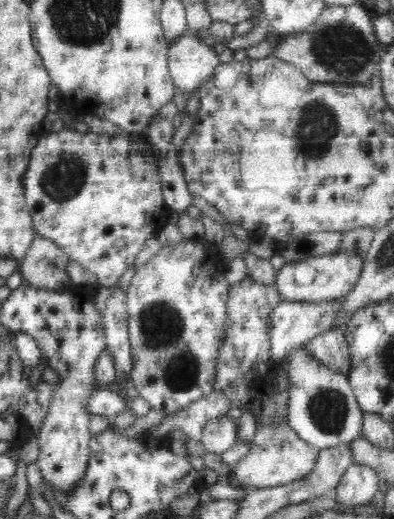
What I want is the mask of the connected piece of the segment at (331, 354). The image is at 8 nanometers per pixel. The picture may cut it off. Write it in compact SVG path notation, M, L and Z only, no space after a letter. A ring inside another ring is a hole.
M342 328L321 332L307 340L304 345L317 361L326 365L331 371L340 372L345 376L350 374L348 341Z

